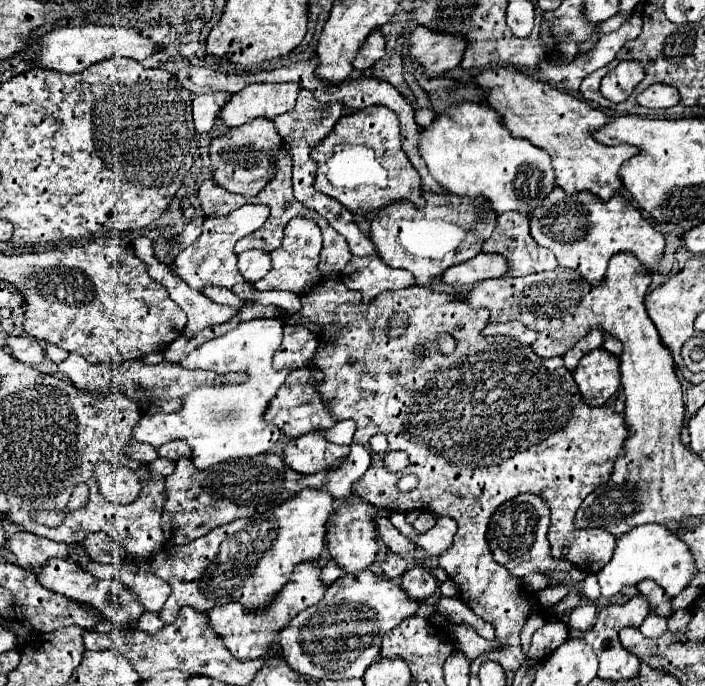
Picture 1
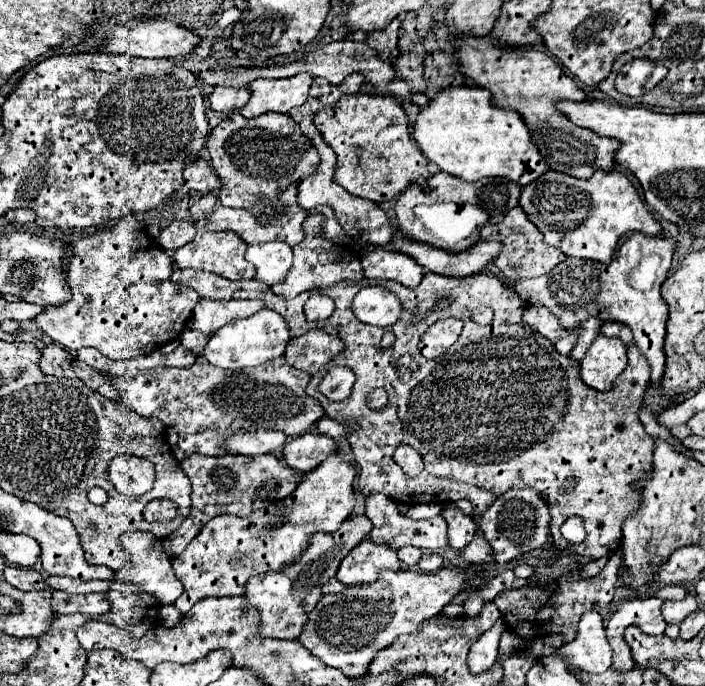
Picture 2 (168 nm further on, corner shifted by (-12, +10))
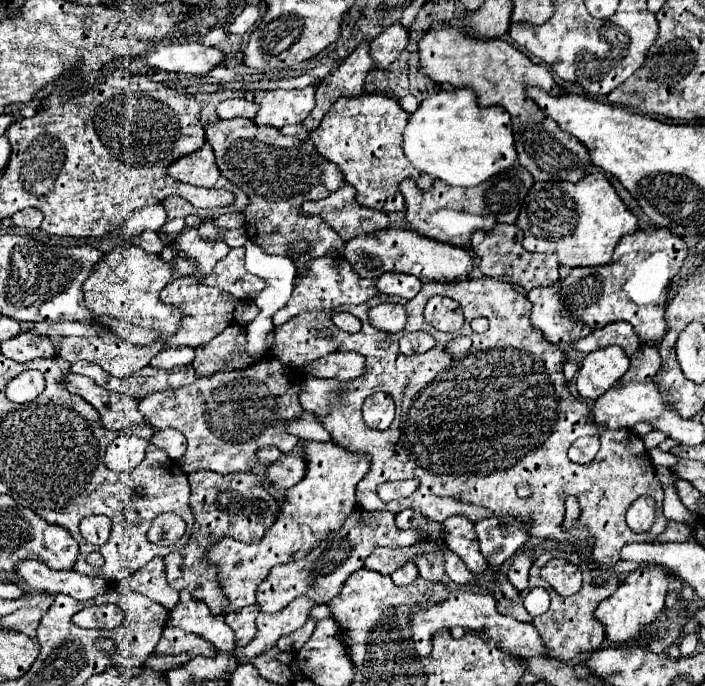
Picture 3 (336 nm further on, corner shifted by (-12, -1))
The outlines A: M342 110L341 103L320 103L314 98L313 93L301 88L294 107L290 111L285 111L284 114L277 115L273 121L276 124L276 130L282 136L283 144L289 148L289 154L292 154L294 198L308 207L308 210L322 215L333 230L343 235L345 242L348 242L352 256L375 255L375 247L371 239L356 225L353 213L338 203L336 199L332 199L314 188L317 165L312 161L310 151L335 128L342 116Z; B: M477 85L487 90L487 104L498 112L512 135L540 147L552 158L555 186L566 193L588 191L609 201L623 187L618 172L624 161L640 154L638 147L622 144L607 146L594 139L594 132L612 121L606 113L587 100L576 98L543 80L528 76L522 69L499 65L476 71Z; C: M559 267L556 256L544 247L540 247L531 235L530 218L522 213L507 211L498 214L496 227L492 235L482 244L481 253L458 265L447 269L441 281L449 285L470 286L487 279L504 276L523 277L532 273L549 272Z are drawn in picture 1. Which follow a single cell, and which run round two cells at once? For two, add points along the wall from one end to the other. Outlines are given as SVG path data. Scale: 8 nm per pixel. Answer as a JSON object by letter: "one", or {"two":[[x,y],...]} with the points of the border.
{"A":"one","B":"one","C":{"two":[[481,252],[501,254],[509,265],[507,275]]}}

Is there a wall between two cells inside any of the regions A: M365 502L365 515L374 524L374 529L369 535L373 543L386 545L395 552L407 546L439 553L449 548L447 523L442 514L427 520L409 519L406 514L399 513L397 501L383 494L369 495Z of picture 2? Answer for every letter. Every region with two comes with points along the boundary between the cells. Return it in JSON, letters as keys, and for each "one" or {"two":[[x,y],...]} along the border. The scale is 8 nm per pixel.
{"A":"one"}

